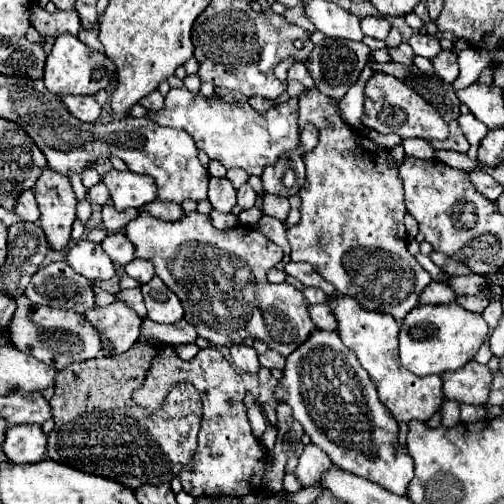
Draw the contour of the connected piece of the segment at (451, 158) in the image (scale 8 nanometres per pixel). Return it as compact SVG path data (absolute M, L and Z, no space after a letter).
M438 150L436 158L444 164L448 164L448 166L454 166L454 168L460 168L460 170L482 168L476 160L470 160L466 154L460 154L460 152L454 152L454 150Z

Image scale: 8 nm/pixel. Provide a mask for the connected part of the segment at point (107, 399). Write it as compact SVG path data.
M136 342L122 356L116 356L116 358L90 358L90 360L84 360L84 362L78 362L78 364L70 364L68 368L64 368L64 370L58 372L58 376L56 376L58 386L56 386L54 396L50 400L52 420L56 424L54 430L48 434L48 458L50 460L60 462L60 464L68 464L68 466L72 466L76 470L82 470L82 472L88 472L88 474L96 474L96 476L104 476L104 478L122 482L128 488L140 488L144 484L168 484L170 478L178 476L178 472L182 470L182 466L188 464L190 456L194 454L196 434L198 434L200 422L202 422L202 406L200 406L200 400L198 400L198 392L194 392L194 388L190 388L190 386L182 386L182 388L172 388L170 390L170 396L166 396L166 404L164 404L162 412L146 412L144 408L138 408L130 400L130 392L134 388L138 388L138 384L142 384L142 376L146 374L146 364L150 364L150 356L154 356L154 344L150 344L150 342Z

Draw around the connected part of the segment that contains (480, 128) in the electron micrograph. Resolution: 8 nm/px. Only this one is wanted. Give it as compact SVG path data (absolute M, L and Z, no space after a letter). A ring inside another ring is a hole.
M470 112L464 114L464 116L458 116L458 124L460 124L466 140L468 140L472 146L478 146L480 140L488 134L488 128L486 128L482 122L474 120L474 116L470 116Z

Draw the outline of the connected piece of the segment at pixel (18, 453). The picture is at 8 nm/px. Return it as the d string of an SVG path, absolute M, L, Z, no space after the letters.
M18 424L6 430L4 454L16 462L40 462L46 456L46 434L40 424Z

